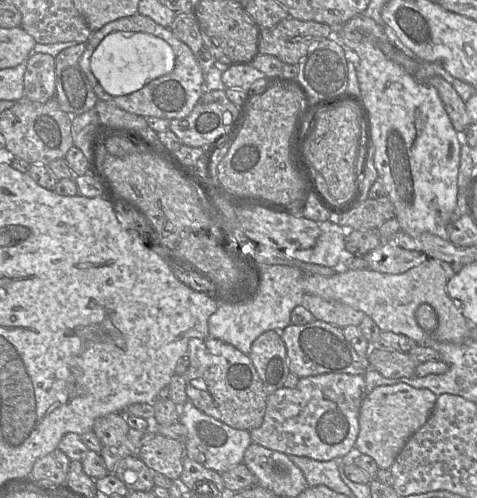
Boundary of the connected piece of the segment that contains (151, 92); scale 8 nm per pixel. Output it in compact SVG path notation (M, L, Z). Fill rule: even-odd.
M136 13L135 15L116 19L107 23L99 30L92 32L85 44L86 48L80 57L79 66L87 76L98 100L113 104L126 112L144 118L163 118L169 121L172 119L182 119L190 114L205 92L205 74L195 59L191 49L175 37L169 28L157 24L149 17ZM112 32L143 32L164 40L171 46L175 55L175 65L173 70L166 75L154 79L131 94L117 97L107 94L91 71L90 58L103 38Z

